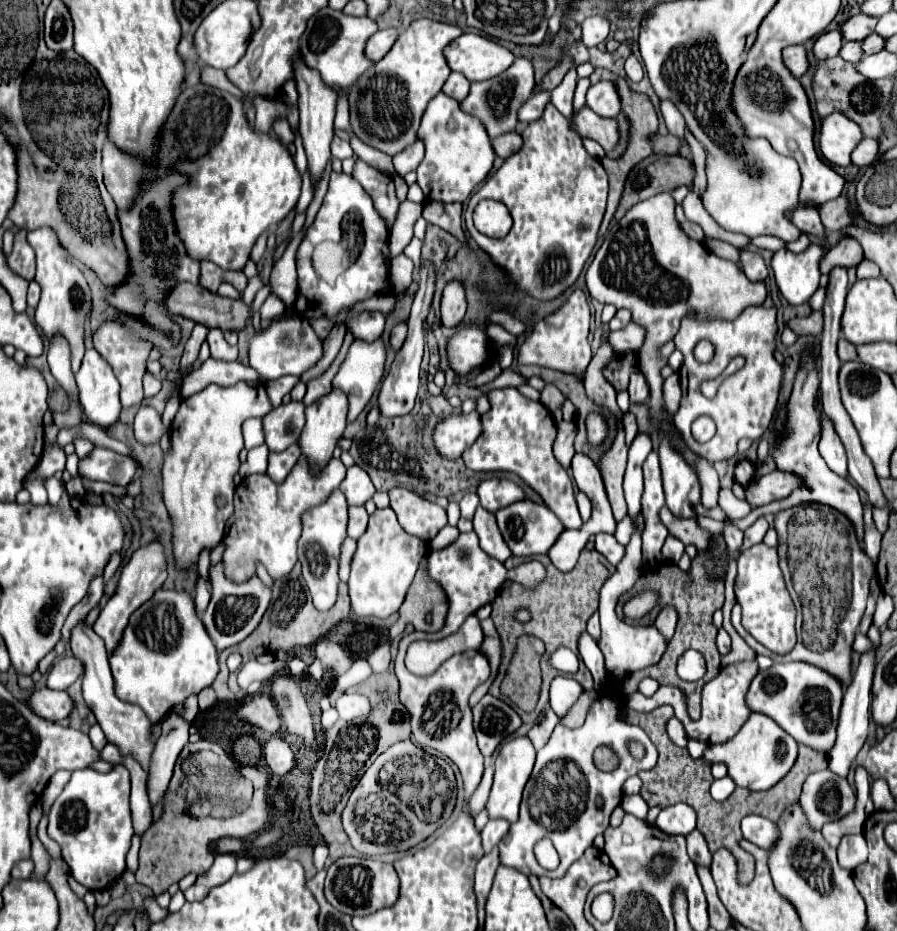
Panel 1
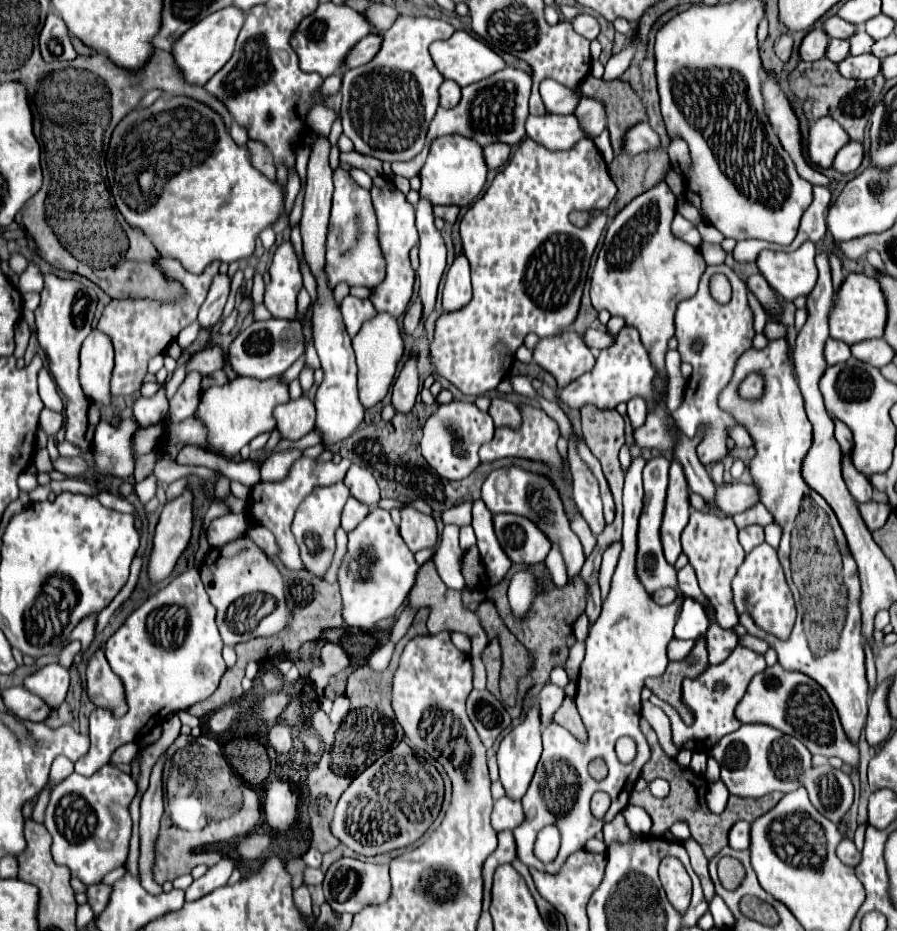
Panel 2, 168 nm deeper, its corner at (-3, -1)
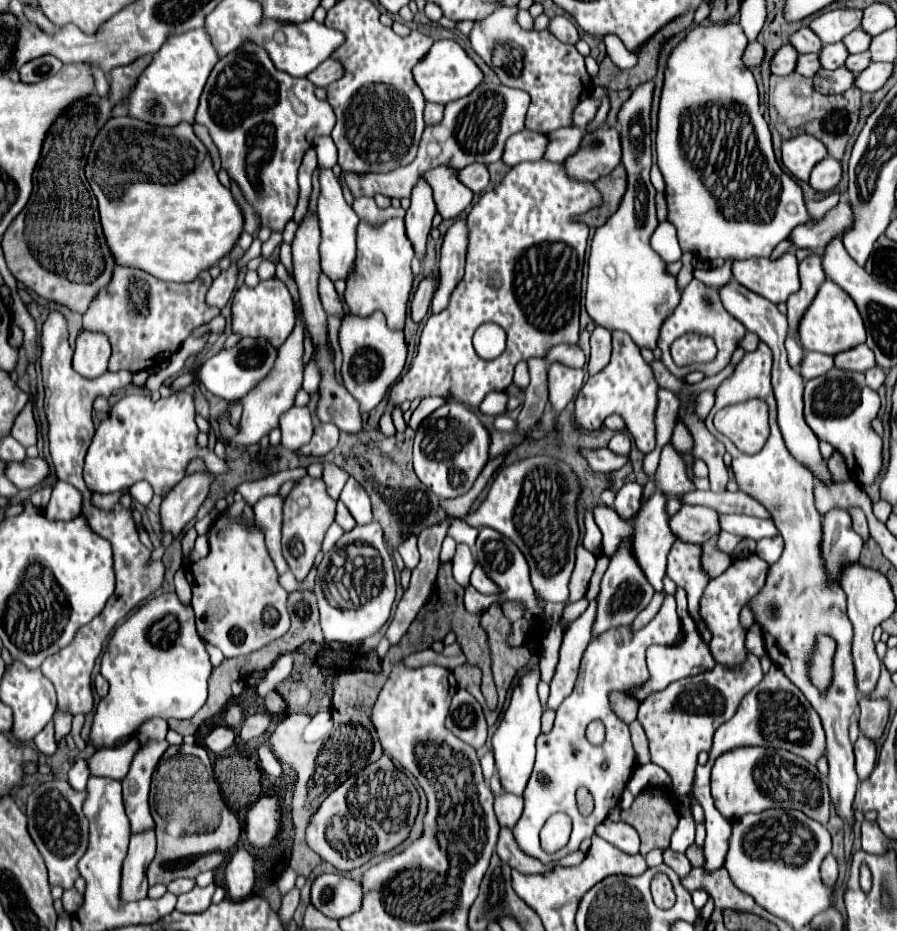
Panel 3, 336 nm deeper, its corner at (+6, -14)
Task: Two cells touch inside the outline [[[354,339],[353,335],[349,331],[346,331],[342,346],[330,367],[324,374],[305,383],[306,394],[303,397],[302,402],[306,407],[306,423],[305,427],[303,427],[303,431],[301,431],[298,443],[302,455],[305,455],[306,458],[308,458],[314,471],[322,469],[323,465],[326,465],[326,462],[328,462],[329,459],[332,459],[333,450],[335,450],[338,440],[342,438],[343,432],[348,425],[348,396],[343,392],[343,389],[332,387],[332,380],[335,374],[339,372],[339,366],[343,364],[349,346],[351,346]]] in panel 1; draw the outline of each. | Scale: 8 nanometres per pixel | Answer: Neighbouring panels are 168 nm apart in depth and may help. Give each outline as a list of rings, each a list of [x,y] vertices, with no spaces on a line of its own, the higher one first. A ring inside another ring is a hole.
[[[346,331],[342,346],[330,367],[326,370],[326,372],[324,372],[324,374],[321,374],[319,377],[305,383],[306,394],[302,400],[305,407],[310,406],[313,402],[316,402],[319,398],[326,396],[331,391],[333,383],[332,380],[335,374],[339,372],[339,366],[343,364],[343,360],[345,360],[345,356],[347,356],[349,346],[351,346],[354,339],[353,335],[349,331]]]
[[[331,387],[331,391],[310,406],[306,406],[306,423],[301,431],[298,443],[300,445],[302,455],[312,464],[312,469],[318,471],[326,465],[329,459],[332,459],[333,450],[337,446],[337,442],[343,436],[343,432],[348,425],[349,411],[348,396],[343,389]]]

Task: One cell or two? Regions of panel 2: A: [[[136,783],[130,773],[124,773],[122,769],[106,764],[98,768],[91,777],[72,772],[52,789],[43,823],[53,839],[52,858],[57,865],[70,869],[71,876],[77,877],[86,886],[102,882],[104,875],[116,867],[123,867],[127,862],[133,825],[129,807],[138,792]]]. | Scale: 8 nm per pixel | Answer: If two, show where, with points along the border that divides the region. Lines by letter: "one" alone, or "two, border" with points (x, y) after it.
A: one

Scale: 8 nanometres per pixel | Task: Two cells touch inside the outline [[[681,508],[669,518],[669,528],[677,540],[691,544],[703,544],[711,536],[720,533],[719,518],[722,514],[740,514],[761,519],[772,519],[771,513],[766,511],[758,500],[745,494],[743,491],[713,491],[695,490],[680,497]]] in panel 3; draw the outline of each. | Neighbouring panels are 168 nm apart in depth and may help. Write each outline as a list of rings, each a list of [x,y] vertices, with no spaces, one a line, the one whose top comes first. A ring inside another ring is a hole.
[[[695,490],[680,497],[682,505],[699,505],[712,508],[718,514],[740,514],[761,519],[772,519],[771,513],[766,511],[758,500],[743,491],[713,491]]]
[[[682,505],[677,514],[669,518],[669,528],[677,540],[701,545],[720,533],[719,518],[720,514],[712,508]]]

